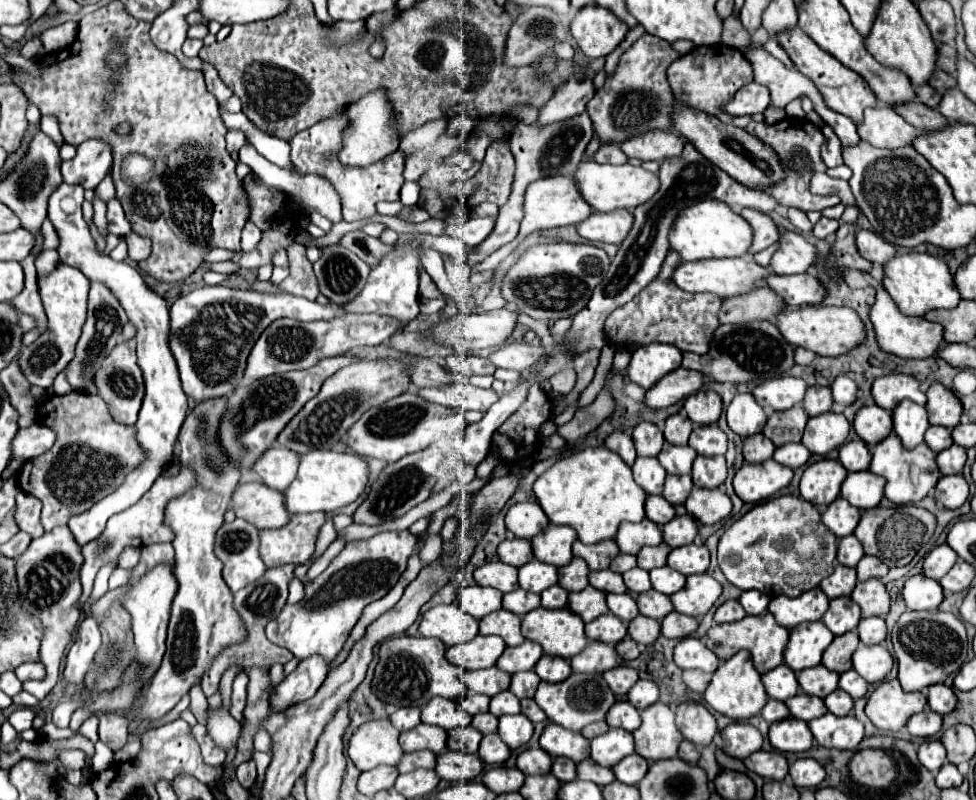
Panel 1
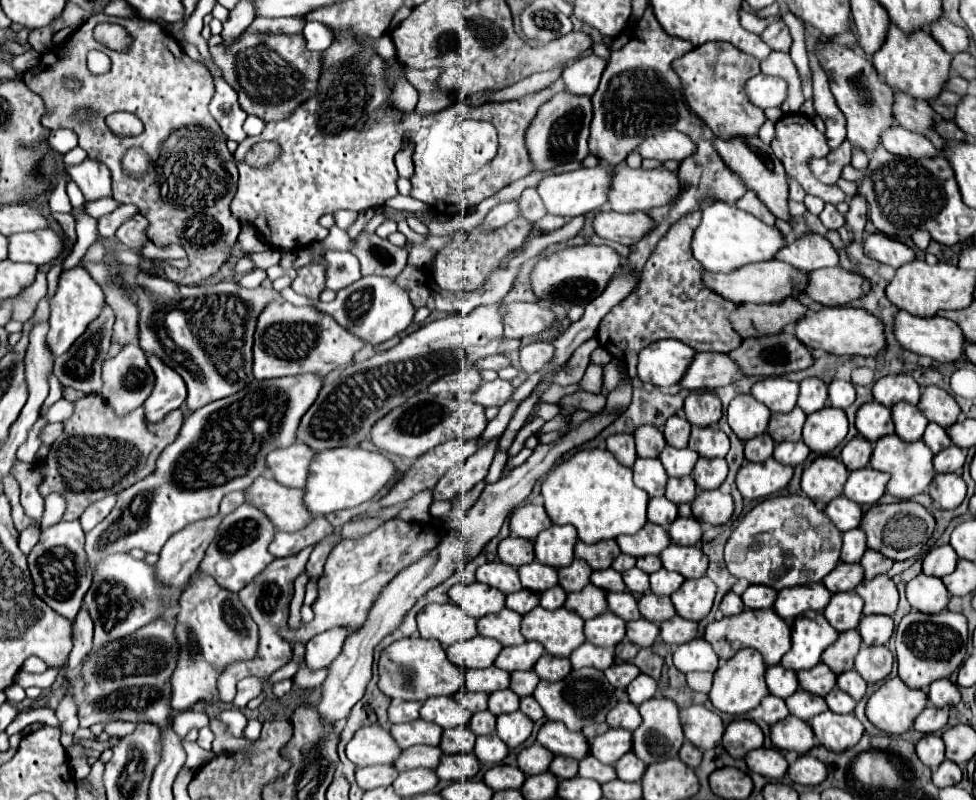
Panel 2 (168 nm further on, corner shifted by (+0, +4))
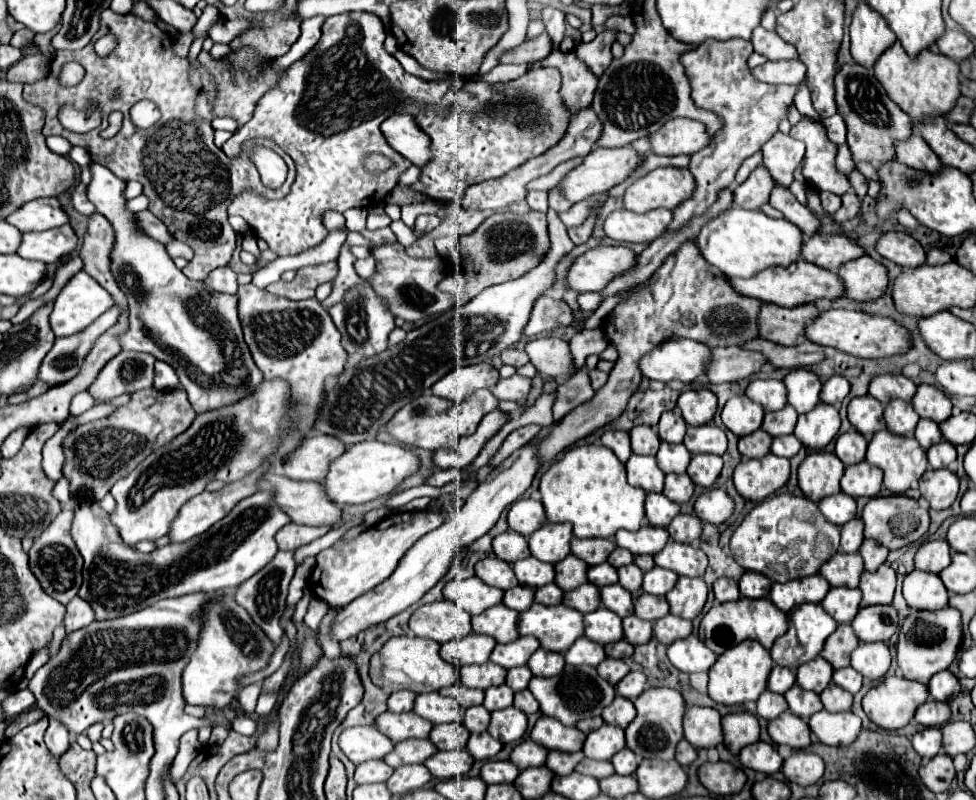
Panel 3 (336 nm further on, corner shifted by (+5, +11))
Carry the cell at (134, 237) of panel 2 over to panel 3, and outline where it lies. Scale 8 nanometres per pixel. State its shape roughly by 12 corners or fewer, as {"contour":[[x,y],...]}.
{"contour":[[152,212],[136,214],[142,232],[168,244],[174,236]]}

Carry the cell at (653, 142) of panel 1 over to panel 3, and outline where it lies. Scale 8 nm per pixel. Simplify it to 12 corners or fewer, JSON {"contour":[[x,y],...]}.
{"contour":[[668,120],[650,136],[652,152],[692,156],[710,144],[706,126]]}

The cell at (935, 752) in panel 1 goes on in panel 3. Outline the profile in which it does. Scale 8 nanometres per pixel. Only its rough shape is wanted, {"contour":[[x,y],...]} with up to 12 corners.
{"contour":[[924,728],[912,738],[922,758],[934,758],[942,748],[940,728]]}

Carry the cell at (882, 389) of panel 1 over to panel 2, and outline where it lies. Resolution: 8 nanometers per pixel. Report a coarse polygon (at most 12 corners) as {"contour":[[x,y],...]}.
{"contour":[[909,375],[875,381],[873,397],[885,407],[917,405],[921,391]]}

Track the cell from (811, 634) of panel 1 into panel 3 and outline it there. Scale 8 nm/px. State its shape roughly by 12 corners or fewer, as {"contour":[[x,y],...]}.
{"contour":[[820,604],[792,610],[790,630],[770,648],[778,666],[798,670],[836,630]]}

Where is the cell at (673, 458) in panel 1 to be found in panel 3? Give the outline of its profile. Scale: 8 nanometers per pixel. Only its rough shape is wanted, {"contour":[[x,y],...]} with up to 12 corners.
{"contour":[[662,442],[656,458],[664,474],[684,474],[690,452],[684,444]]}

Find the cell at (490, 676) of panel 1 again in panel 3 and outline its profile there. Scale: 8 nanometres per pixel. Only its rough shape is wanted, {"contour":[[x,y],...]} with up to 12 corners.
{"contour":[[494,662],[460,668],[466,688],[486,690],[506,680],[506,670]]}

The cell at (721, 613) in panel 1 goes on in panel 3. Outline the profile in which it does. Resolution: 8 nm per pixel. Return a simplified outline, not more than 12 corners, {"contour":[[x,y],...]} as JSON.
{"contour":[[718,578],[712,584],[718,602],[740,598],[738,582]]}

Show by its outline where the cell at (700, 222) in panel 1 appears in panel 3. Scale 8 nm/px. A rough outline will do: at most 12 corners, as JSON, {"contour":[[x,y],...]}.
{"contour":[[732,208],[698,238],[728,278],[790,266],[802,230]]}

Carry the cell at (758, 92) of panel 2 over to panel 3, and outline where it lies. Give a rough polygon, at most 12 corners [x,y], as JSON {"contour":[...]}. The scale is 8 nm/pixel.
{"contour":[[776,60],[752,74],[768,84],[800,84],[800,60]]}

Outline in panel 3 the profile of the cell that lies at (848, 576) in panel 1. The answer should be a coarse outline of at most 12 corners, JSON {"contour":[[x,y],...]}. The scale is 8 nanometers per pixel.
{"contour":[[834,554],[820,574],[830,586],[856,588],[860,554]]}

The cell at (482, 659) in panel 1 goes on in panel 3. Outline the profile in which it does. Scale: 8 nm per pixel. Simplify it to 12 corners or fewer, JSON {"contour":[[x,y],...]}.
{"contour":[[472,632],[444,642],[440,656],[454,668],[488,662],[494,638]]}

